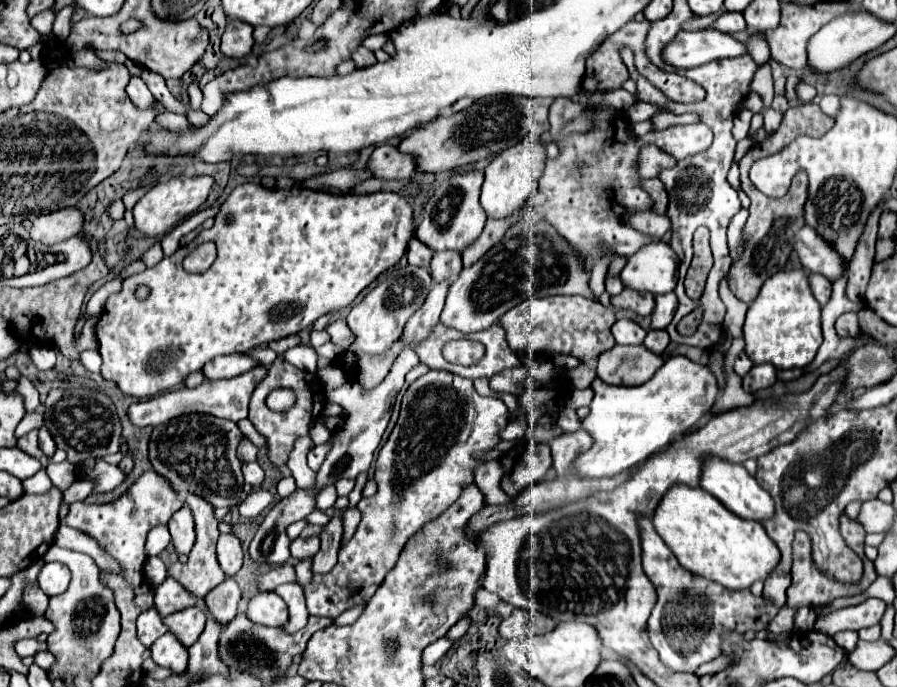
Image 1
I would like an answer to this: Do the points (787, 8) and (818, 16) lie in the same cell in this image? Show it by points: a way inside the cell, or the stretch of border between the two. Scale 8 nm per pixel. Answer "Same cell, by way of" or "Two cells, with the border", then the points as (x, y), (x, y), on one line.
Same cell, by way of (803, 13)

